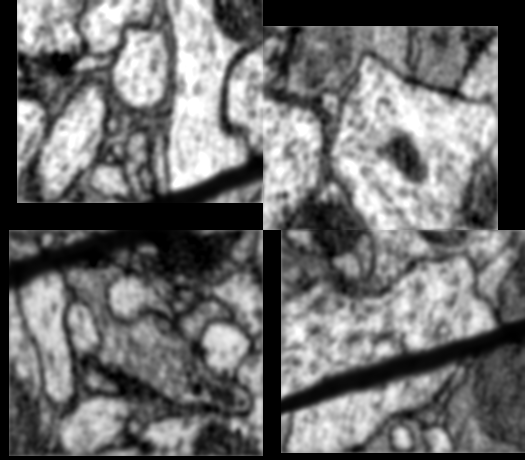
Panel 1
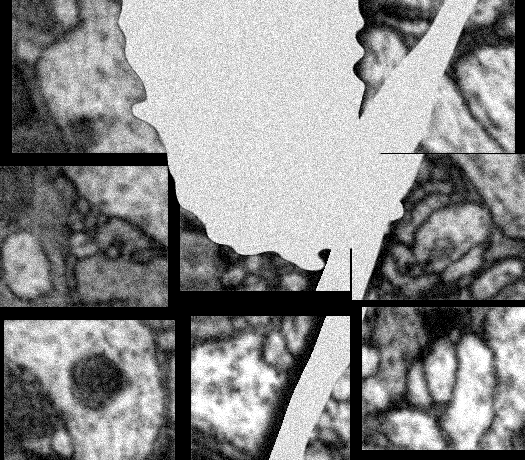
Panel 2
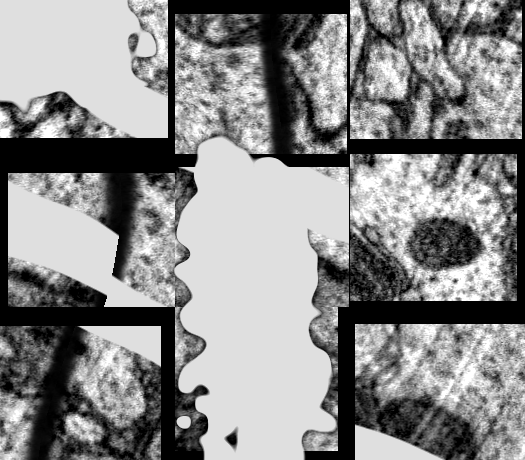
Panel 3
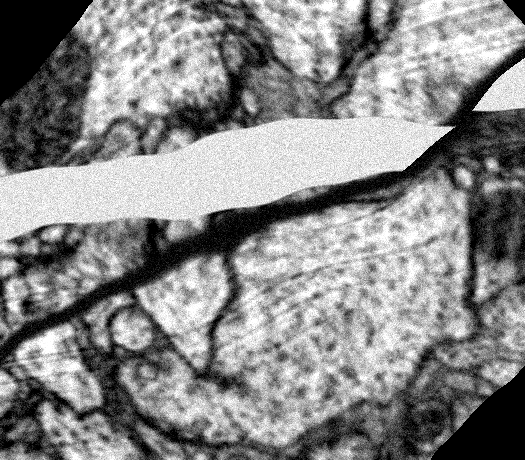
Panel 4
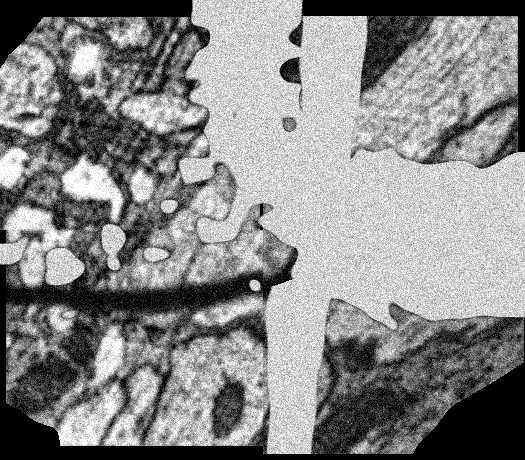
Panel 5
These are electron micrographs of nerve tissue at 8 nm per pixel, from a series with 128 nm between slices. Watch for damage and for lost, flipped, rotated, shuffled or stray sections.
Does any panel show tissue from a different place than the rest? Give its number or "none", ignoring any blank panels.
5

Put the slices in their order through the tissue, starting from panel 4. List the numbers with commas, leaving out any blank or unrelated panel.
4, 1, 2, 3

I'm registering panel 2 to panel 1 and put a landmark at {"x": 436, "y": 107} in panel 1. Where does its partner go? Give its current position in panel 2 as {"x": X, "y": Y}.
{"x": 54, "y": 333}

